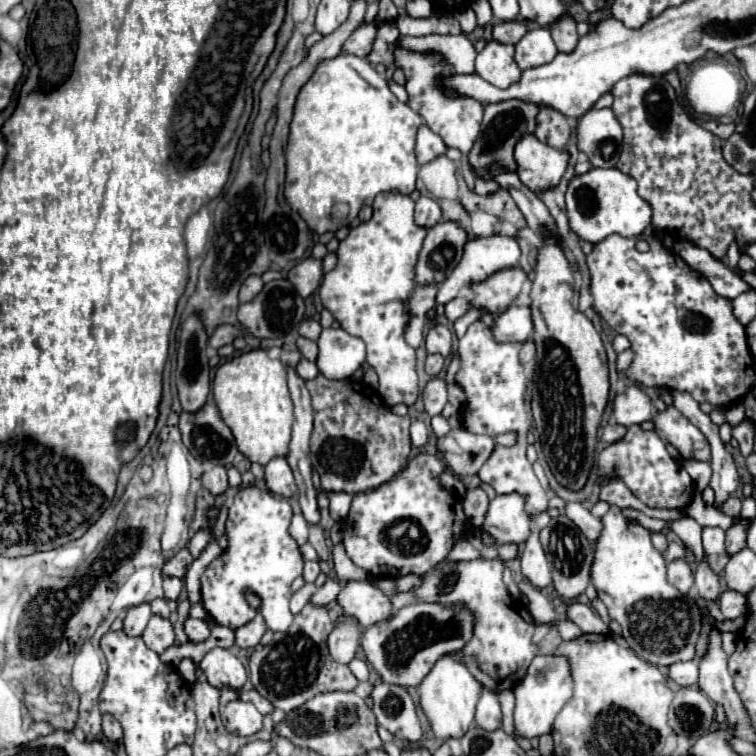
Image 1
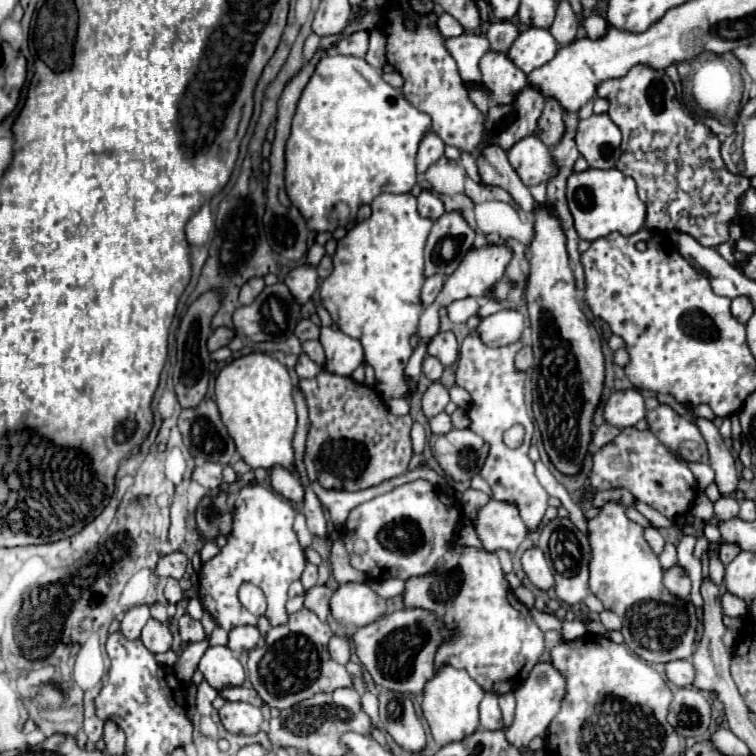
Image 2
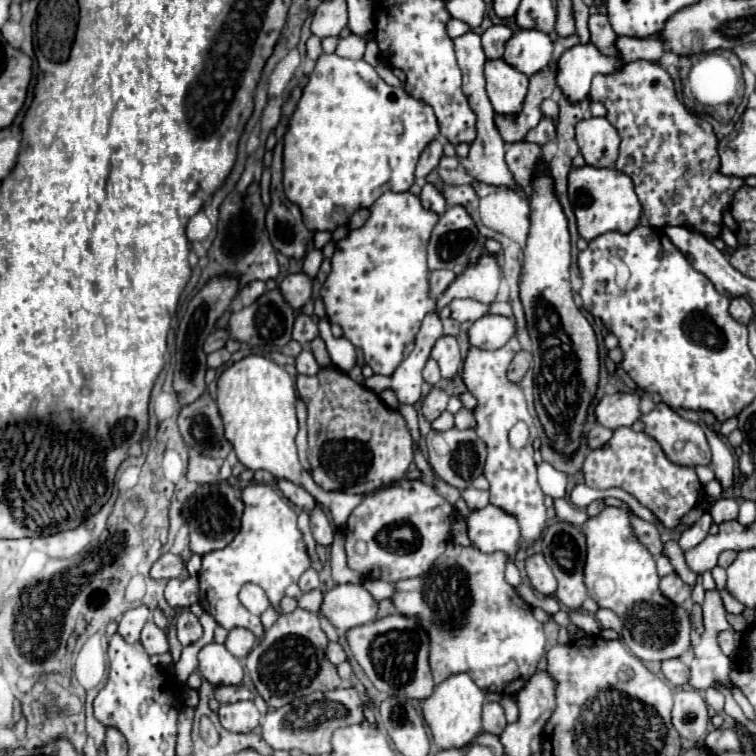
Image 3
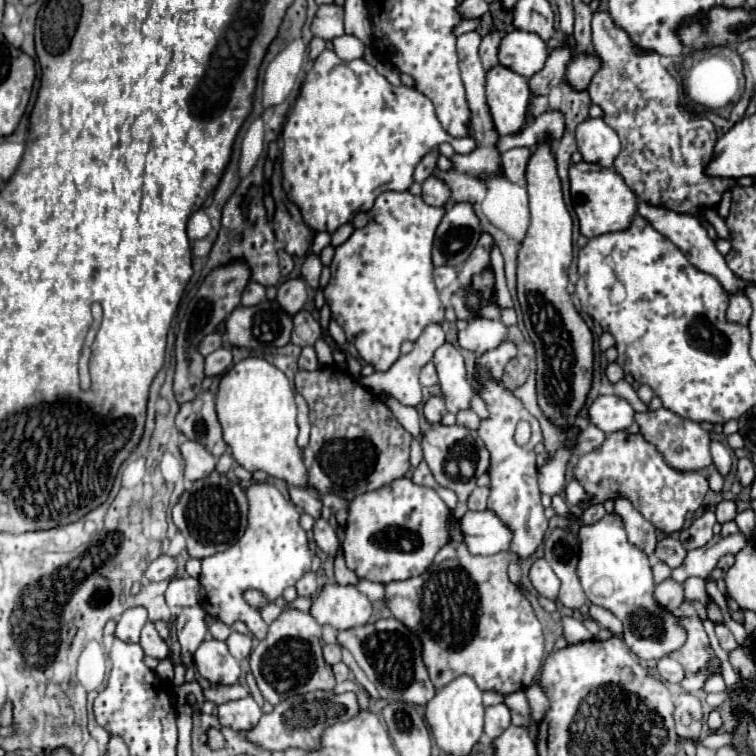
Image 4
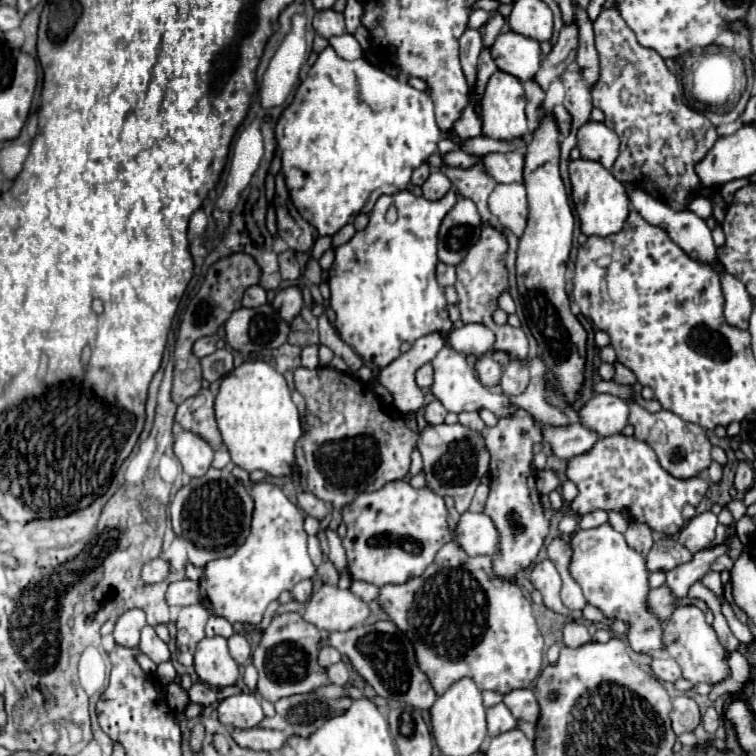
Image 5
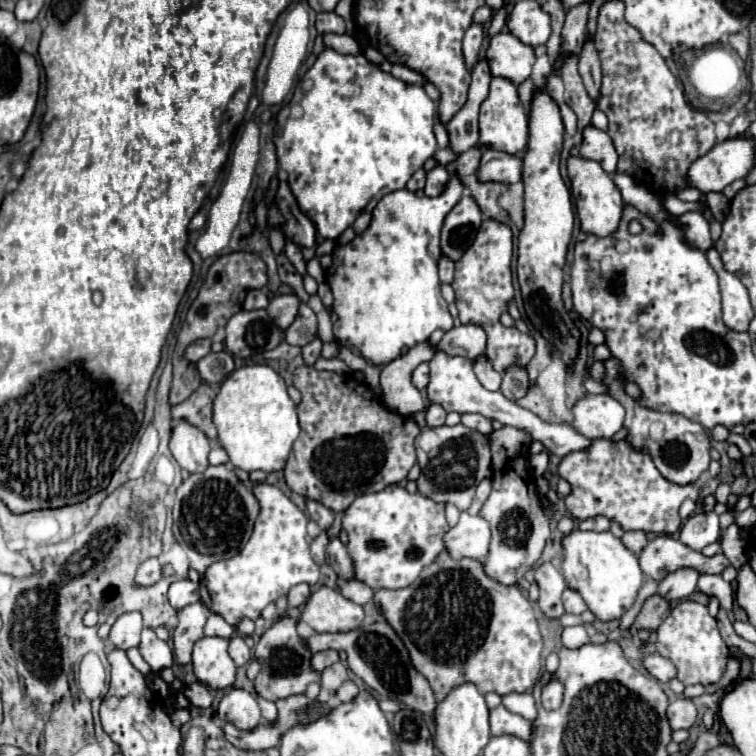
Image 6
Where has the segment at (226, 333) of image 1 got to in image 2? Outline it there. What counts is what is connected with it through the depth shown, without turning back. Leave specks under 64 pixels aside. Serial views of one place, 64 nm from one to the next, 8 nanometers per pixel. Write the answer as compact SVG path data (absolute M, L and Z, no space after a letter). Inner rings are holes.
M216 328L214 332L212 332L212 336L208 338L208 350L210 352L216 352L218 348L222 348L222 346L228 346L228 342L232 340L236 336L236 332L232 332L232 328Z

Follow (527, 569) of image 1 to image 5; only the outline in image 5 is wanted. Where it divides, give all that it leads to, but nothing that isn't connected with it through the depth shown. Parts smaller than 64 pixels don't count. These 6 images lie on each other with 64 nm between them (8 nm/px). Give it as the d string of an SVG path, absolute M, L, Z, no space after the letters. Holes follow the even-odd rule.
M542 560L532 568L530 580L534 584L536 590L540 590L542 598L544 598L544 606L558 612L558 614L568 614L570 610L564 608L562 600L560 600L560 588L562 588L562 580L560 574L556 570L556 566L550 560Z

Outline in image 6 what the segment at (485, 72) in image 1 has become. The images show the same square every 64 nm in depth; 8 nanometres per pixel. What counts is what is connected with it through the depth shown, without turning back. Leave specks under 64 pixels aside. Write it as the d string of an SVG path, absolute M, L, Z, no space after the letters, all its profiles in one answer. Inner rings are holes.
M494 76L490 82L490 92L484 104L480 106L480 144L486 148L502 150L508 154L516 154L524 150L528 142L528 116L518 96L518 86L512 84L508 78Z

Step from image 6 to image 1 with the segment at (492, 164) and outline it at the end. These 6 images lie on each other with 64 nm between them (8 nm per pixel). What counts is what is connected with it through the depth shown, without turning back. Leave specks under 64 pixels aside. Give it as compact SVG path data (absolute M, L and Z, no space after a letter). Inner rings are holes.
M534 134L522 136L514 150L518 162L518 176L532 192L542 194L554 188L568 168L570 154L536 140Z

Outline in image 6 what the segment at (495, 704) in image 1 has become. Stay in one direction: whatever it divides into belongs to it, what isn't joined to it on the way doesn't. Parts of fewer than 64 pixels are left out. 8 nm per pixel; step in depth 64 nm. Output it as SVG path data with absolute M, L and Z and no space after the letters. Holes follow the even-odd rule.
M500 704L500 706L496 706L494 710L490 710L490 730L492 730L492 736L512 734L512 736L518 736L518 738L522 738L522 740L530 740L532 724L530 724L526 718L508 712L508 710Z

